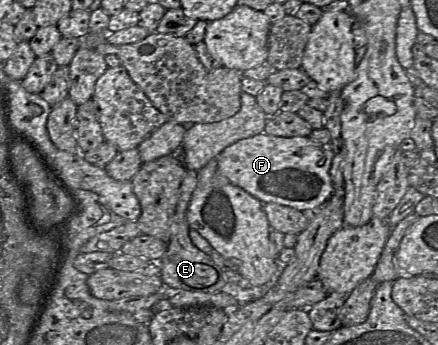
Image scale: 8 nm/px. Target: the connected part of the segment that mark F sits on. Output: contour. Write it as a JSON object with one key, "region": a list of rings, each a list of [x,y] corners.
{"region":[[[260,133],[226,147],[217,157],[217,169],[231,184],[265,203],[302,211],[309,218],[334,194],[330,169],[334,152],[310,137],[277,137]]]}

